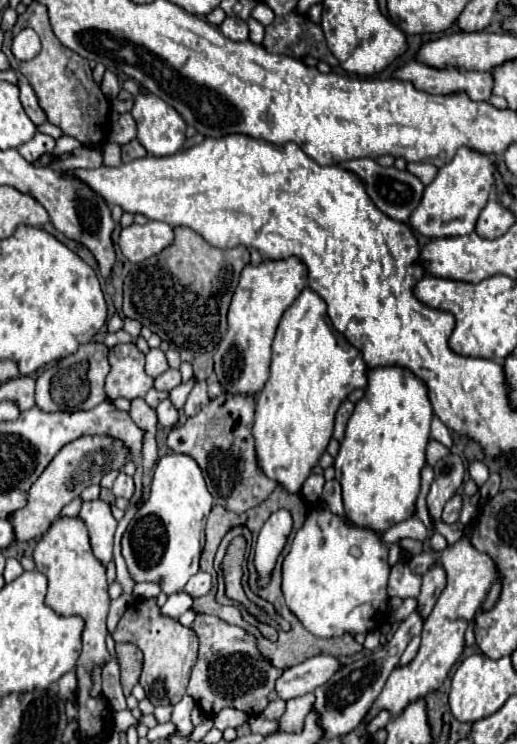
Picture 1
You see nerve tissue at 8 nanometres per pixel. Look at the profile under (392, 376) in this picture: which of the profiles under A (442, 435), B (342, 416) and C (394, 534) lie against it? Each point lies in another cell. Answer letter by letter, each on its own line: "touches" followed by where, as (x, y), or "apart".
A: touches (430, 427)
B: touches (346, 423)
C: touches (397, 522)

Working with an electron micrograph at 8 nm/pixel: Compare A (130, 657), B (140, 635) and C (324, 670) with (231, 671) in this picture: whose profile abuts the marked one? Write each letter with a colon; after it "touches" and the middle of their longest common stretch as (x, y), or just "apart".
A: apart
B: touches (196, 657)
C: touches (275, 684)

